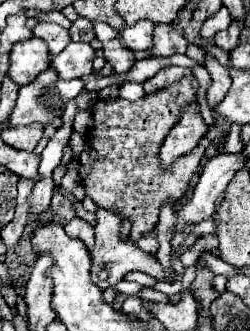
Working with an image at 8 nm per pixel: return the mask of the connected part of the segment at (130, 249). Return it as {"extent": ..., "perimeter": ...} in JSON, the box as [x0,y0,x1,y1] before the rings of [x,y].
{"extent":[91,208,181,290],"perimeter":[[[103,208],[97,212],[95,250],[91,252],[91,280],[93,280],[95,286],[105,290],[105,288],[117,284],[119,280],[123,280],[123,276],[127,272],[133,272],[133,270],[145,272],[145,274],[153,276],[155,280],[159,280],[159,282],[177,282],[177,280],[181,280],[181,276],[177,272],[167,272],[151,254],[137,248],[135,242],[121,242],[119,226],[121,226],[121,220],[115,214],[111,214],[111,212],[103,210]]]}

